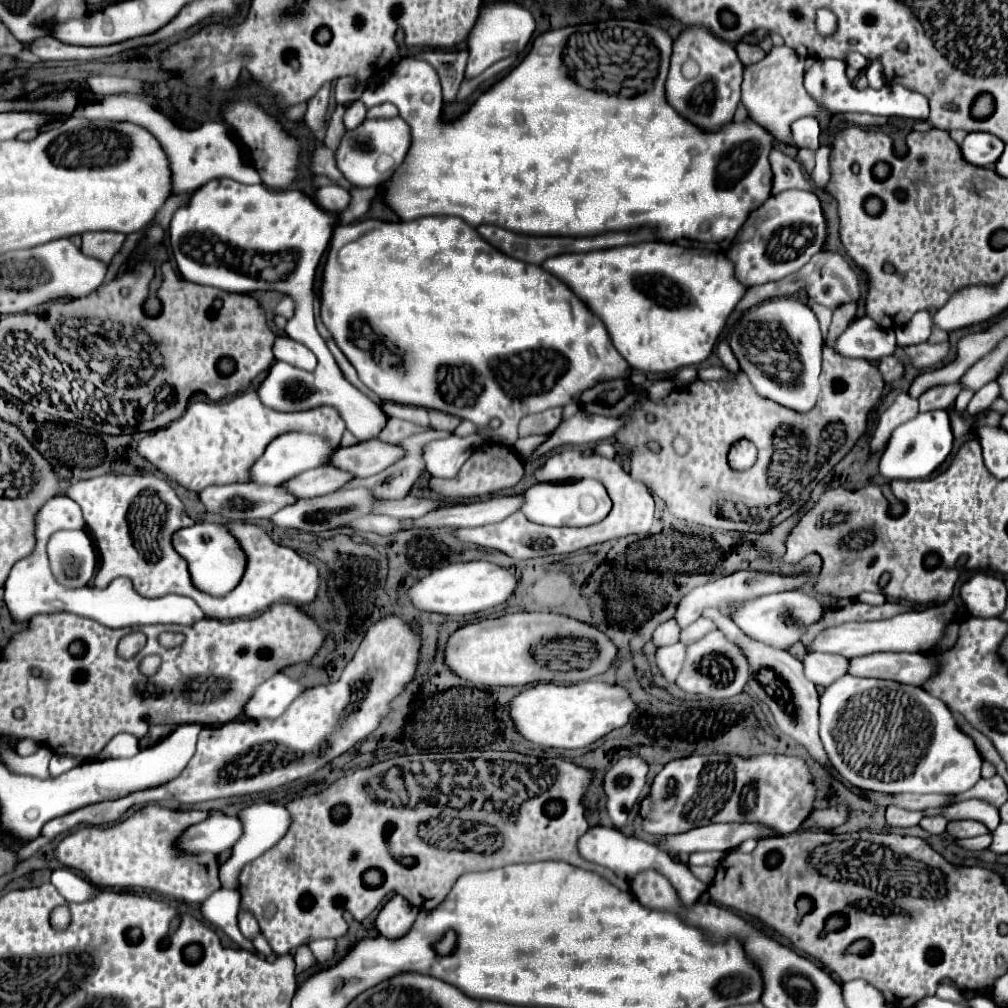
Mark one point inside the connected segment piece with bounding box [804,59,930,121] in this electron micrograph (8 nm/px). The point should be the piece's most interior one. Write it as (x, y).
(826, 77)

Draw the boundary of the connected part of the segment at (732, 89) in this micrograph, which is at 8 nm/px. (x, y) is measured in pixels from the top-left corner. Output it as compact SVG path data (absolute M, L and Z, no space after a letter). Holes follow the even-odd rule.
M686 27L674 41L672 59L670 59L670 73L666 81L666 97L668 103L688 121L696 123L702 129L716 131L728 121L732 121L736 105L740 101L740 83L742 83L744 65L736 55L736 49L718 39L704 27ZM694 61L698 71L694 77L684 73L684 63Z

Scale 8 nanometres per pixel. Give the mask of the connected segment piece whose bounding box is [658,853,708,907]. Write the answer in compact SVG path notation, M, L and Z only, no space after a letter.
M658 853L658 873L664 873L664 877L672 883L672 887L678 893L678 899L684 907L690 907L699 900L708 886L697 879L688 865L674 861L668 853Z

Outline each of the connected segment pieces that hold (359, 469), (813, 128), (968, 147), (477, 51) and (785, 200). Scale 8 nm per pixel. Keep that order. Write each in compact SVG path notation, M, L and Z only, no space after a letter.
M370 439L352 447L340 447L332 457L332 465L350 471L354 477L370 477L380 473L388 465L400 461L404 453L406 451L400 445Z
M802 117L796 123L790 125L792 131L792 143L799 149L808 148L817 150L820 147L821 127L816 123L816 119Z
M968 133L966 139L960 145L962 157L970 165L978 167L990 167L998 161L1000 153L1004 151L1004 141L998 137L992 137L990 133Z
M498 1L498 3L484 7L480 11L480 17L478 17L474 29L470 31L470 37L468 37L470 59L468 59L468 65L466 65L466 79L478 77L484 69L488 69L492 63L500 61L504 57L522 53L526 49L526 45L530 43L534 27L536 25L534 25L532 13L518 3Z
M790 189L772 195L748 217L726 255L736 267L738 281L754 287L778 281L802 269L812 259L812 255L824 249L826 237L826 217L816 193Z

